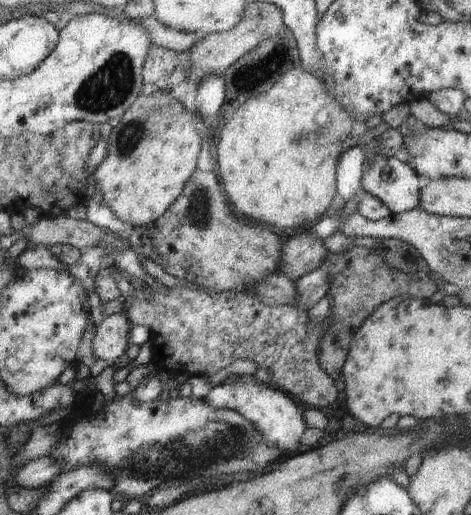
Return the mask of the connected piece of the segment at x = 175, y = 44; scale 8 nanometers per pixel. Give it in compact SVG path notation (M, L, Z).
M153 16L135 21L140 21L144 28L148 29L154 45L176 51L179 54L185 54L197 40L204 36L204 33L200 31L189 33L174 30Z

